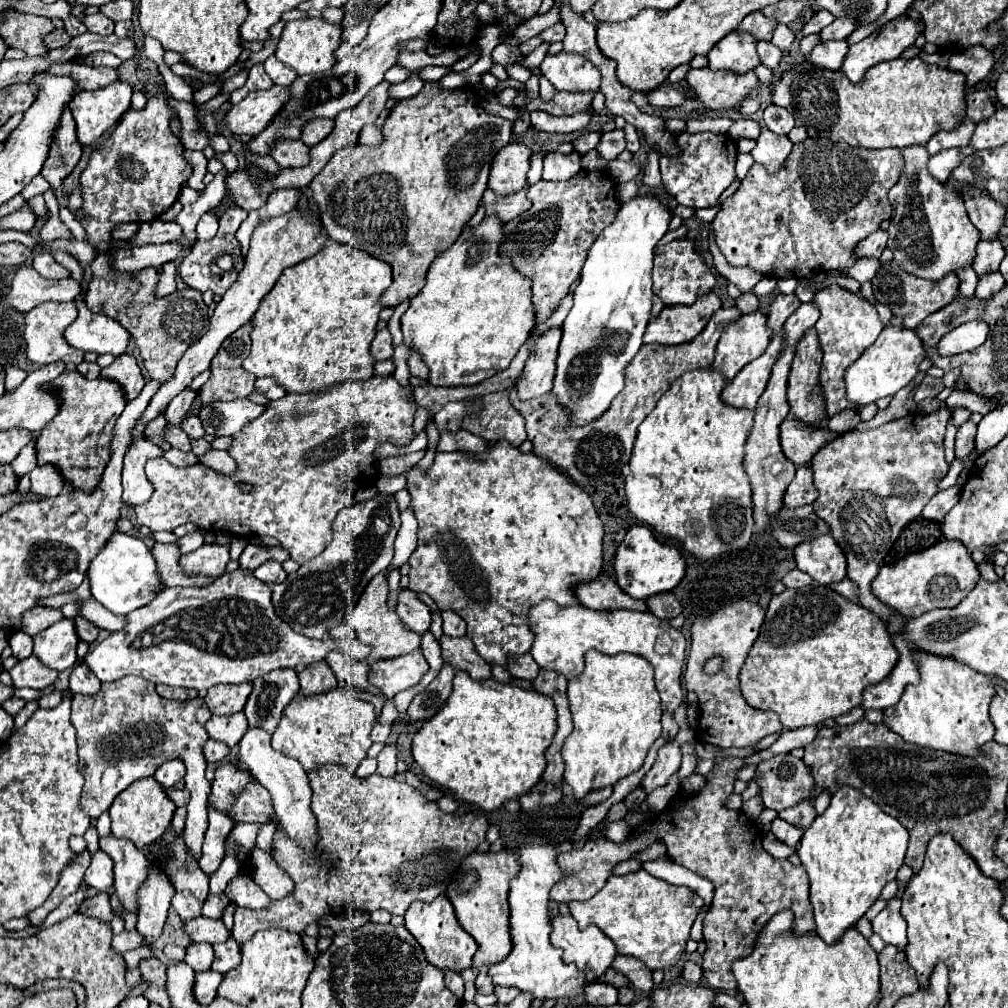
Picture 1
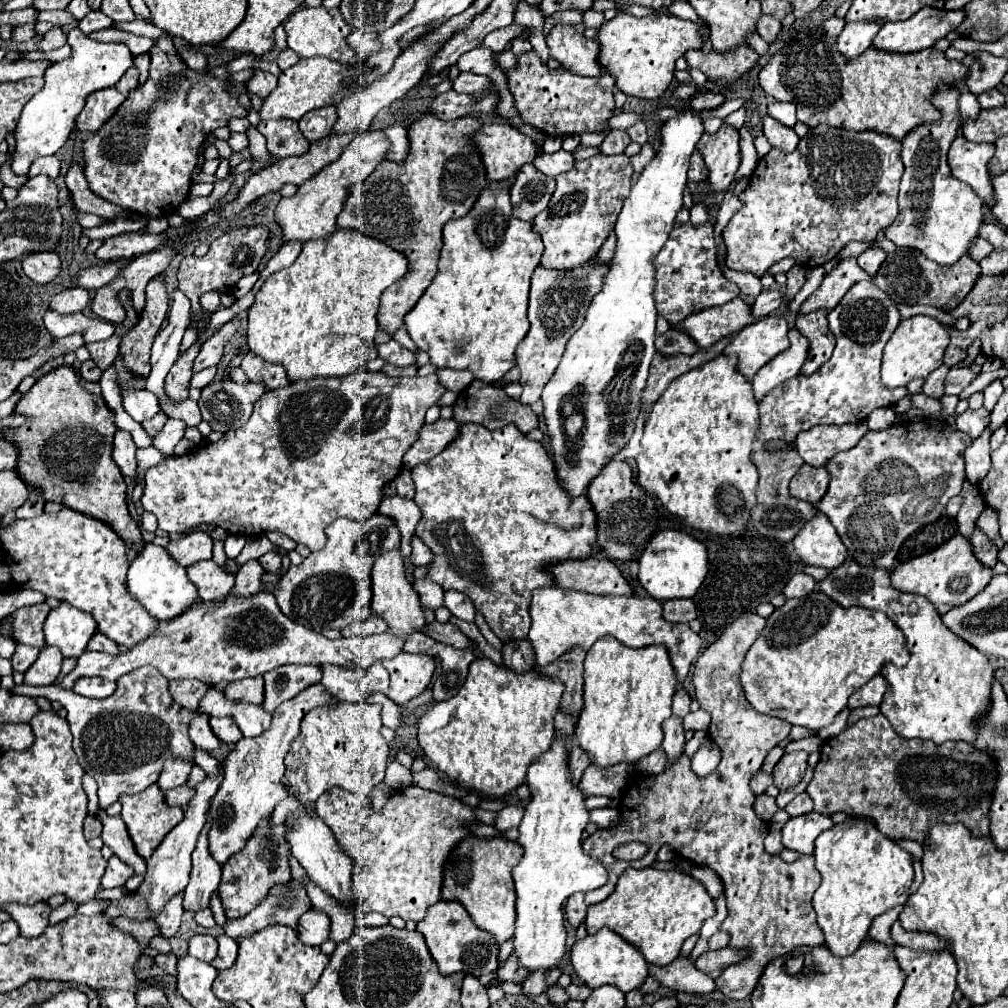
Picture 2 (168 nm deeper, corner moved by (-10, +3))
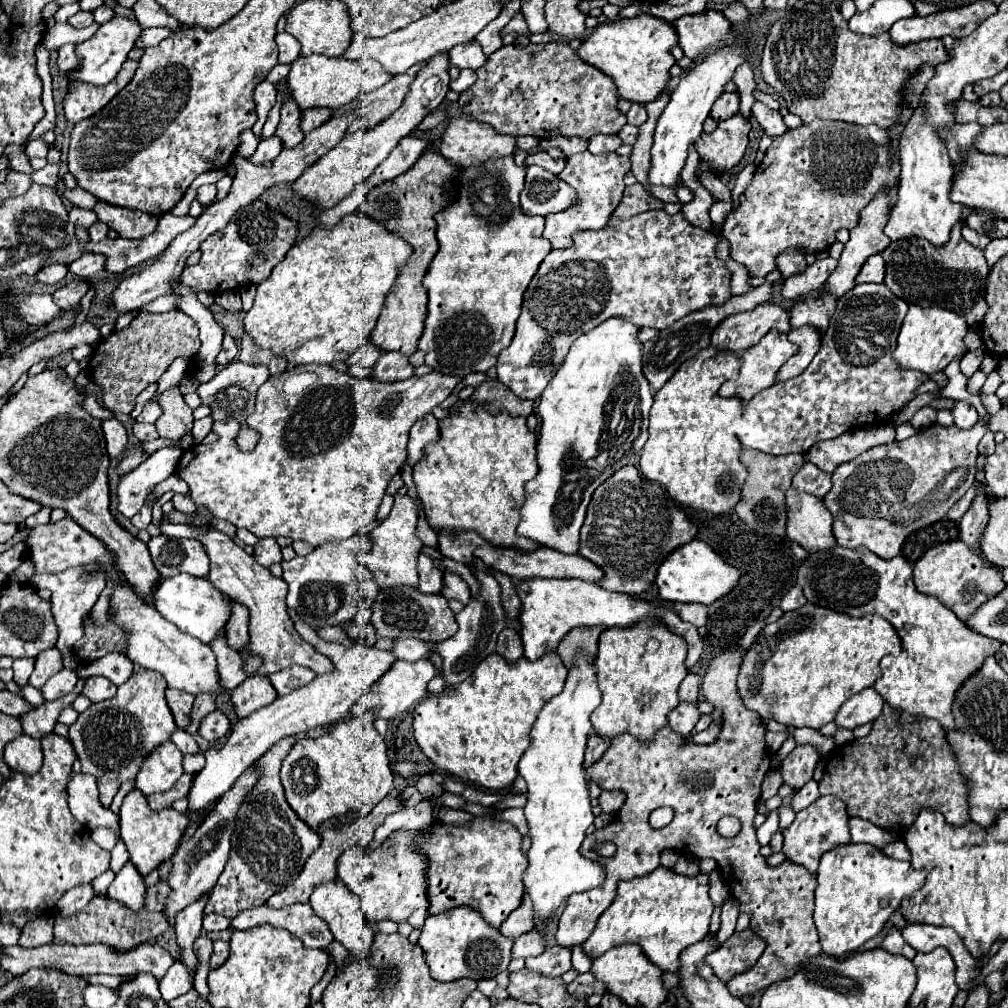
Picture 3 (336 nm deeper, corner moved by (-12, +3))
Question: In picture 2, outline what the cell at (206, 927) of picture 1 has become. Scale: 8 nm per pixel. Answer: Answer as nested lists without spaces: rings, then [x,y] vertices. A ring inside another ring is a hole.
[[[290,879],[284,895],[266,895],[266,899],[246,917],[228,921],[226,935],[242,939],[254,935],[256,931],[268,925],[286,925],[294,929],[294,923],[298,923],[298,915],[306,913],[310,905],[312,903],[308,899],[306,885],[302,881]],[[232,933],[242,933],[242,935],[232,935]]]

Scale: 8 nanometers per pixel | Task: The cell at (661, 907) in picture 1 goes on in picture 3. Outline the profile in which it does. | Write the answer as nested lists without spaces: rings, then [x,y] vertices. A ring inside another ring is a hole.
[[[660,865],[648,875],[618,883],[616,899],[600,915],[600,921],[582,947],[588,957],[598,957],[610,947],[636,943],[662,971],[674,973],[680,967],[680,951],[708,935],[712,911],[714,905],[708,897],[708,885],[702,885],[696,877],[684,877]]]

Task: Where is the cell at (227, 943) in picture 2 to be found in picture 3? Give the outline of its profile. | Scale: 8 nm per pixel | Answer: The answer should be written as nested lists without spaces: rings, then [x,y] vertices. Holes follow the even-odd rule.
[[[214,941],[214,953],[212,953],[212,959],[210,959],[210,969],[216,969],[220,967],[230,955],[230,947],[226,941]]]

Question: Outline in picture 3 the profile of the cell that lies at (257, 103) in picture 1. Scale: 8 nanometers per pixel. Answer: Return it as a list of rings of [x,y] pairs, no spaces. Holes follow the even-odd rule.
[[[312,55],[312,57],[300,57],[292,63],[288,85],[292,99],[300,105],[300,109],[312,109],[312,107],[328,107],[338,109],[344,105],[350,105],[356,101],[362,93],[374,91],[386,81],[390,81],[392,75],[386,73],[380,63],[376,61],[352,61],[344,57],[324,57],[324,55]]]

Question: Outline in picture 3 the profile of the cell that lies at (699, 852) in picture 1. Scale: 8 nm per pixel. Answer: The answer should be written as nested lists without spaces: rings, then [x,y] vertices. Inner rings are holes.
[[[742,647],[718,653],[708,663],[708,675],[702,679],[700,691],[704,699],[714,705],[714,709],[722,711],[722,731],[712,745],[686,743],[670,727],[660,729],[656,739],[646,743],[640,743],[632,735],[624,733],[616,737],[606,753],[586,771],[586,777],[596,781],[602,789],[624,791],[626,801],[614,815],[612,823],[588,835],[580,847],[584,857],[604,863],[606,881],[602,887],[572,895],[568,899],[558,921],[558,945],[572,947],[584,943],[592,933],[596,919],[614,901],[618,881],[628,881],[654,871],[660,865],[660,851],[672,849],[684,857],[714,859],[724,881],[730,885],[732,897],[738,901],[740,913],[752,915],[750,931],[754,931],[766,943],[762,959],[726,983],[732,995],[742,999],[764,991],[764,987],[790,977],[794,973],[792,969],[810,955],[822,953],[820,937],[812,919],[816,873],[810,873],[798,863],[780,863],[770,867],[766,857],[760,855],[754,815],[760,799],[762,779],[770,771],[770,753],[766,747],[766,723],[754,711],[744,707],[736,687],[738,667],[746,653],[748,649]],[[658,807],[674,809],[674,819],[662,829],[654,829],[648,823],[648,815]],[[726,815],[732,815],[742,823],[740,833],[730,839],[716,831],[718,821]],[[604,841],[616,845],[614,857],[602,857],[594,851],[594,845]]]

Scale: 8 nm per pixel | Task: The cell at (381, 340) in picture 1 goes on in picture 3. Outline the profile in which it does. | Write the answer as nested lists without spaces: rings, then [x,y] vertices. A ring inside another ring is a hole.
[[[396,351],[382,353],[374,365],[374,379],[378,379],[378,381],[408,379],[408,377],[412,377],[412,373],[414,373],[414,367],[410,365],[408,357],[400,355]]]

